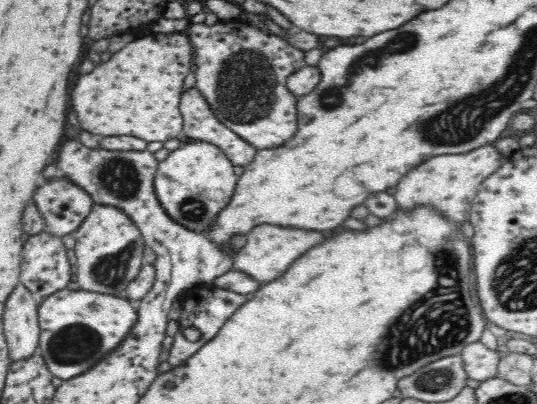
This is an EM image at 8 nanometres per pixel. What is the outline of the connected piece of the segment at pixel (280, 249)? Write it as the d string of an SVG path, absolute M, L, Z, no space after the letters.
M272 224L255 226L246 235L247 242L232 258L232 267L240 273L248 274L260 284L281 278L296 258L304 256L312 246L318 246L324 240L324 236L317 230L293 229Z

